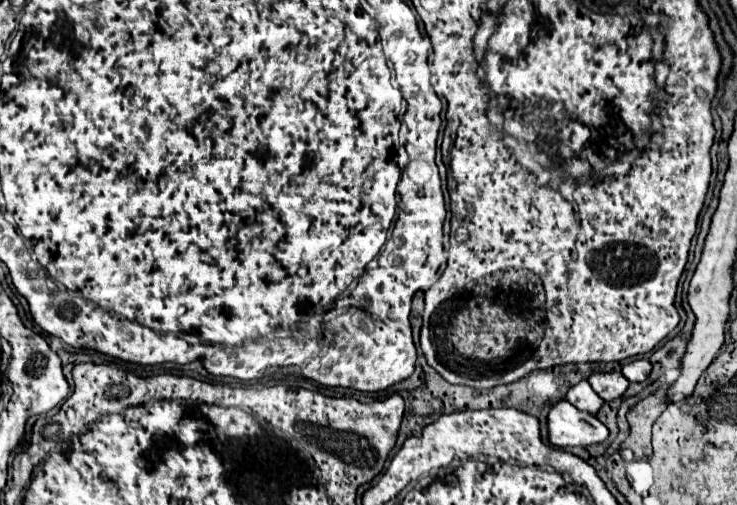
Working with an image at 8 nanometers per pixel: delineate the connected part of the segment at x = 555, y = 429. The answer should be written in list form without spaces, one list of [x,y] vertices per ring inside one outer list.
[[[567,400],[557,402],[549,416],[549,442],[557,448],[593,446],[609,438],[609,428],[593,414],[587,414]]]

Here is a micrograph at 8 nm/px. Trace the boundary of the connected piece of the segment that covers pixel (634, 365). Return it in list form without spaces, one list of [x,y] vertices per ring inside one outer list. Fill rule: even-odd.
[[[639,358],[639,360],[633,360],[629,364],[623,366],[623,374],[627,376],[629,382],[645,382],[651,374],[651,362],[647,358]]]

